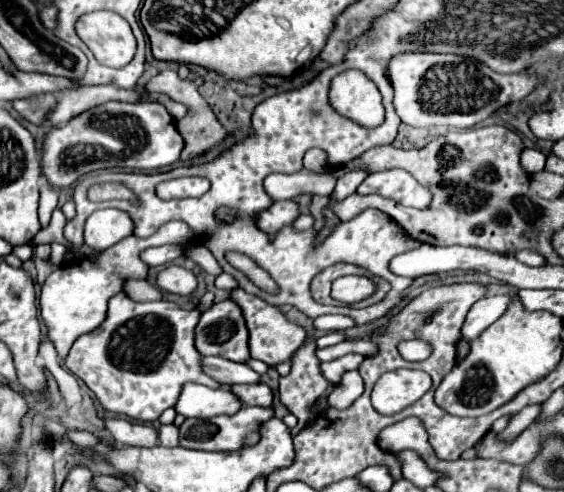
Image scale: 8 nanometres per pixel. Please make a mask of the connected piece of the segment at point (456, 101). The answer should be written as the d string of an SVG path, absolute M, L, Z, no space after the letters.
M400 53L390 59L390 81L394 87L394 107L406 125L448 125L468 129L488 119L498 107L528 97L538 85L540 77L522 73L500 75L484 63L470 61L452 53Z

